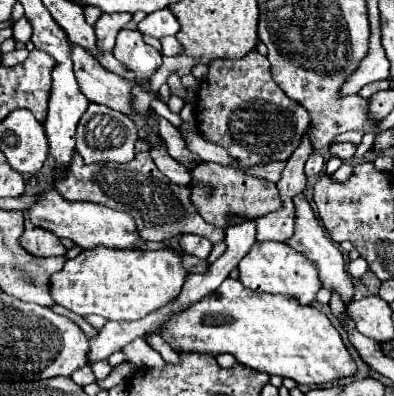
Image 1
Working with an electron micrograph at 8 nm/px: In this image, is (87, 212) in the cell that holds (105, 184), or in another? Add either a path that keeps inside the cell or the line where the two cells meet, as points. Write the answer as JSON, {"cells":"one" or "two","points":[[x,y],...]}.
{"cells":"two","points":[[54,188],[63,199],[69,201],[98,203],[117,211],[130,212],[142,240],[162,243]]}

